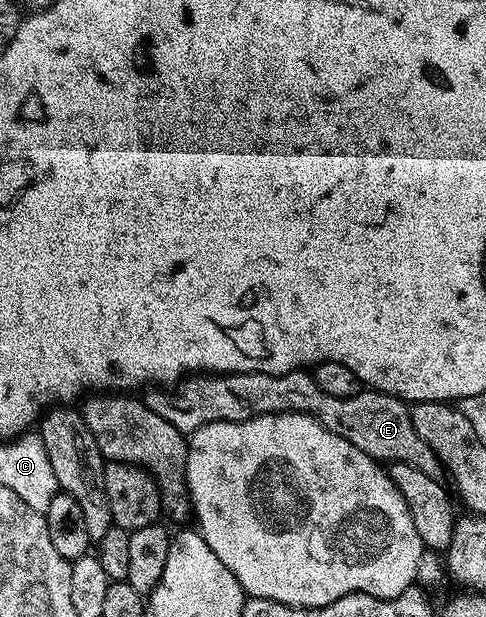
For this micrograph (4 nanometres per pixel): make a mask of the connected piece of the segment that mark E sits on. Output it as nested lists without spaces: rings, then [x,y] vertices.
[[[305,369],[293,370],[287,374],[215,374],[213,372],[198,372],[193,376],[187,376],[173,388],[154,388],[150,395],[144,398],[146,406],[156,412],[156,416],[164,416],[172,428],[176,428],[181,434],[191,435],[200,428],[204,428],[213,422],[243,422],[252,420],[256,416],[265,414],[311,414],[324,428],[344,436],[348,444],[356,444],[360,452],[377,460],[382,464],[391,462],[403,462],[412,468],[416,468],[425,474],[437,475],[440,470],[438,457],[434,450],[416,432],[412,426],[410,406],[395,394],[383,394],[381,390],[363,389],[356,396],[341,398],[340,396],[328,396],[314,382],[313,373]]]

